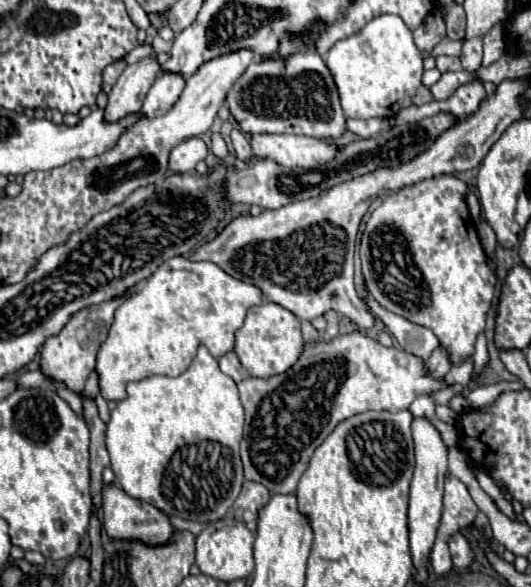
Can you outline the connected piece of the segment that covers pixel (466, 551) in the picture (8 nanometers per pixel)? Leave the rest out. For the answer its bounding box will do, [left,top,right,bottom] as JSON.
[450,532,474,568]

